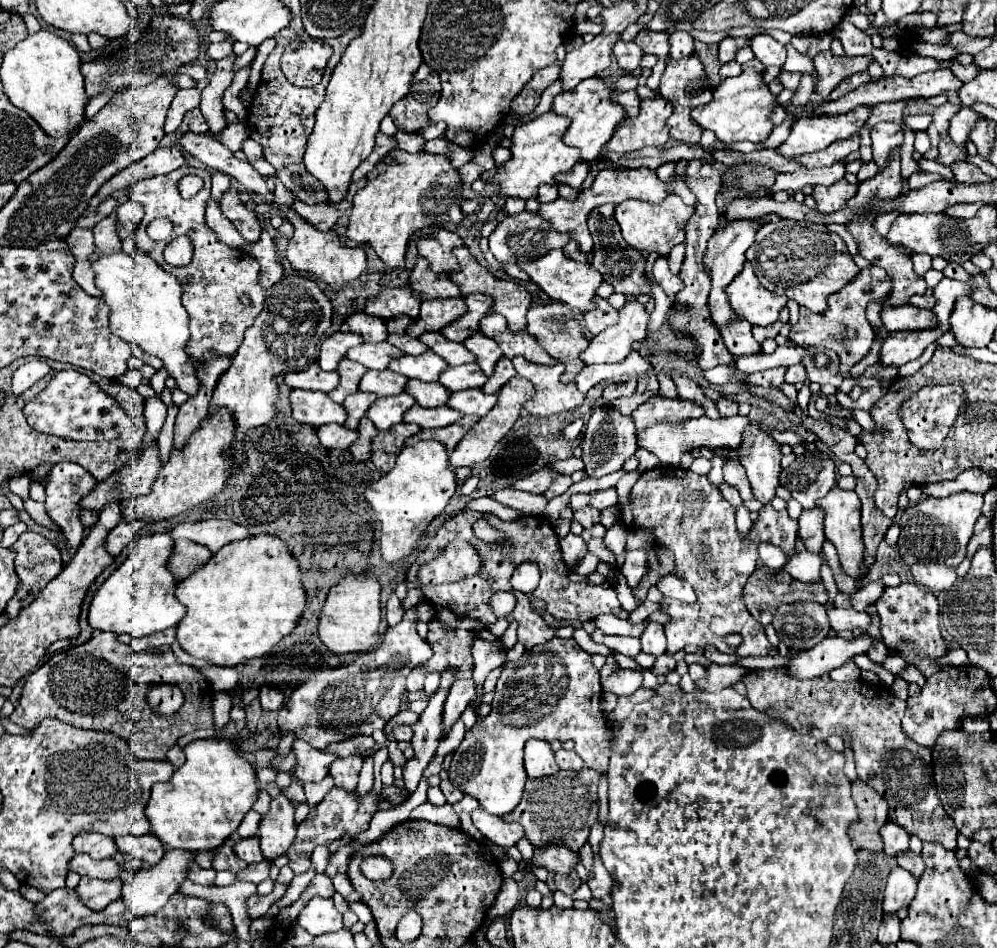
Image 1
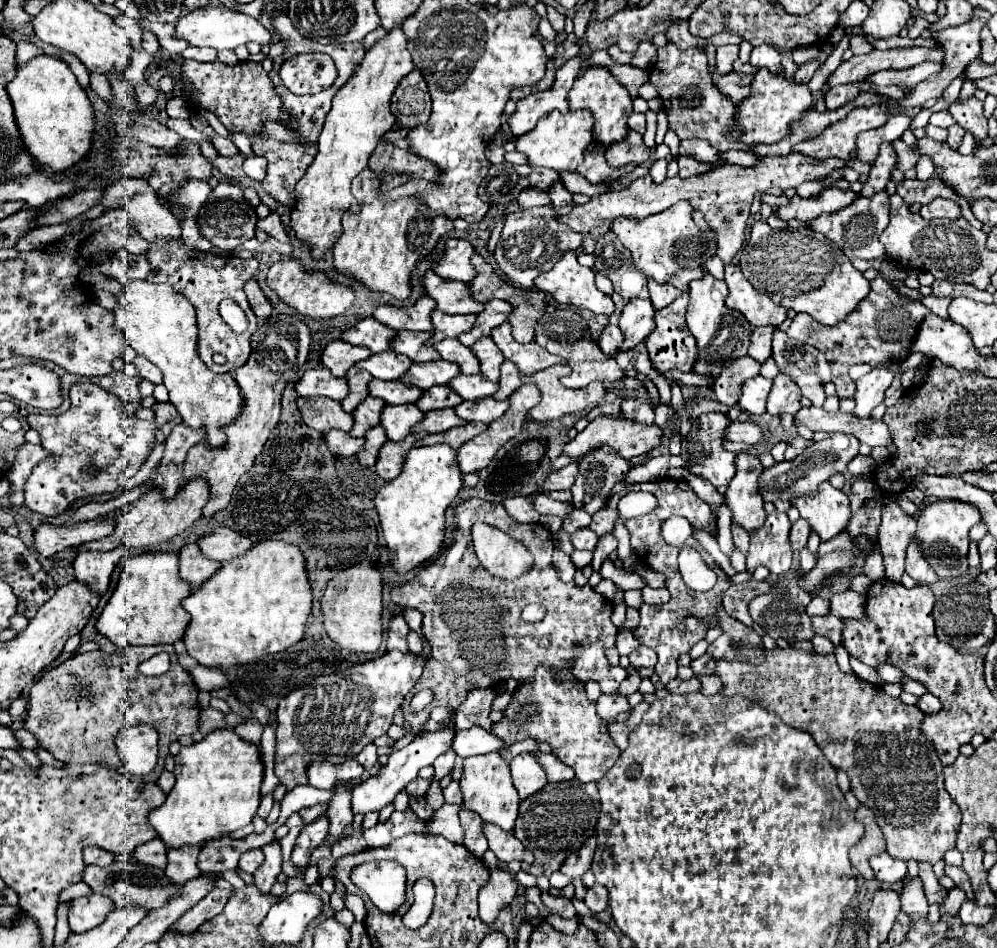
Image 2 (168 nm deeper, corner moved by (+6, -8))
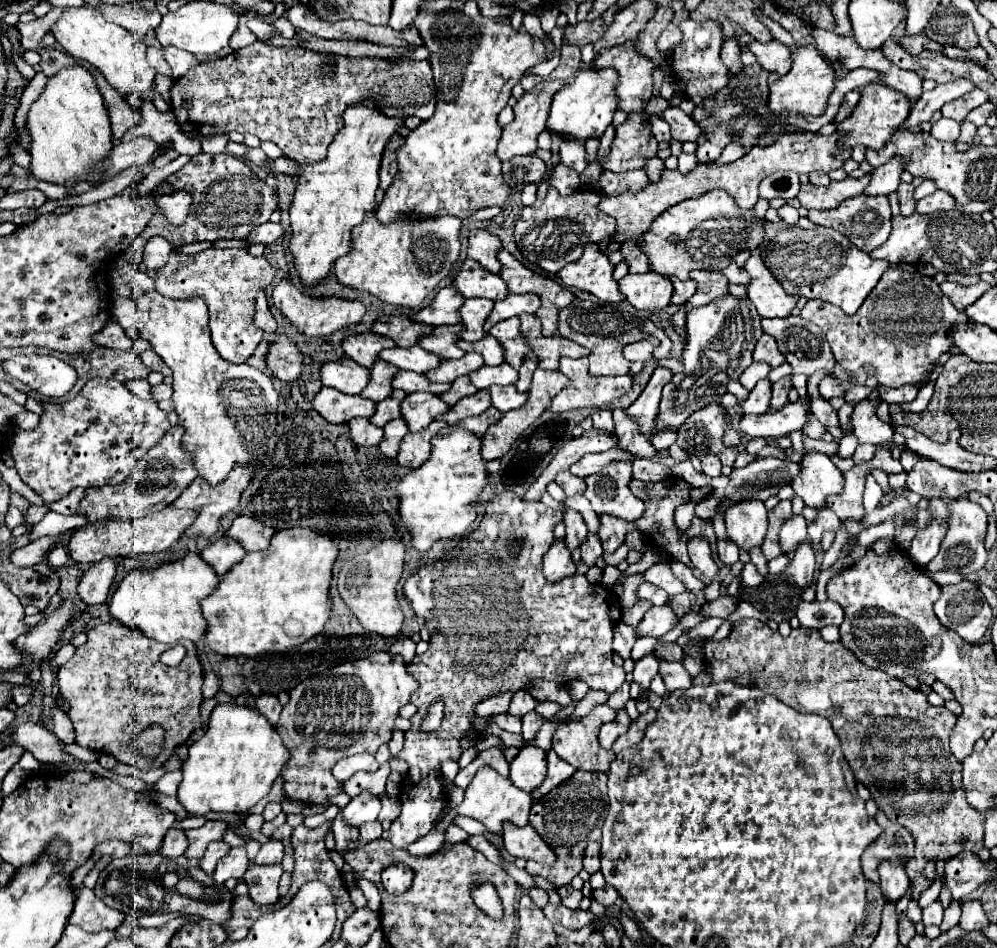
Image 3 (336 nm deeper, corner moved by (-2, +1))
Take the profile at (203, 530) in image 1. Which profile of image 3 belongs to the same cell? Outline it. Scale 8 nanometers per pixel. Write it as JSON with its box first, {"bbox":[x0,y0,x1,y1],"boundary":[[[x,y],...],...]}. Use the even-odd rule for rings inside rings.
{"bbox":[225,517,275,551],"boundary":[[[235,517],[231,527],[225,531],[227,537],[231,537],[233,541],[237,541],[245,551],[263,551],[269,545],[271,535],[275,533],[273,527],[267,527],[251,517]]]}

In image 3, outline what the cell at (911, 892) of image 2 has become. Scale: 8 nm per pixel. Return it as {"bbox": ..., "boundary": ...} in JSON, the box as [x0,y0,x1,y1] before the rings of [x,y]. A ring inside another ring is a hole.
{"bbox":[923,901,943,925],"boundary":[[[935,901],[935,903],[931,903],[929,907],[923,909],[923,923],[925,925],[941,925],[941,919],[943,919],[941,901]]]}

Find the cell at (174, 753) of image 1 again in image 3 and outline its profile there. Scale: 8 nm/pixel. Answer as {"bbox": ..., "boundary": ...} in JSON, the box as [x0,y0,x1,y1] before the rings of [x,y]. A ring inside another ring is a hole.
{"bbox":[155,771,181,795],"boundary":[[[171,771],[171,773],[165,773],[157,783],[155,783],[155,789],[163,795],[177,795],[177,787],[181,783],[181,771]]]}

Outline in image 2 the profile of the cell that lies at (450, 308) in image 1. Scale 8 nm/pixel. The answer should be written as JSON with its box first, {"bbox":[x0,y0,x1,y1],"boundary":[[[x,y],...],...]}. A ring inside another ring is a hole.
{"bbox":[431,310,477,340],"boundary":[[[435,310],[431,314],[435,334],[437,334],[437,338],[443,336],[443,340],[445,338],[457,338],[457,336],[469,332],[475,324],[475,318],[477,318],[477,314],[463,314],[463,316],[455,314],[455,316],[451,316],[451,314],[443,314],[439,310]]]}

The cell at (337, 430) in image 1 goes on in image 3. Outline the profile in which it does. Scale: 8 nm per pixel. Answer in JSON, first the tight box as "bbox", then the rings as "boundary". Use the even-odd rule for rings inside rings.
{"bbox":[347,419,383,445],"boundary":[[[351,419],[347,425],[355,445],[379,445],[383,439],[383,429],[371,425],[369,419]]]}

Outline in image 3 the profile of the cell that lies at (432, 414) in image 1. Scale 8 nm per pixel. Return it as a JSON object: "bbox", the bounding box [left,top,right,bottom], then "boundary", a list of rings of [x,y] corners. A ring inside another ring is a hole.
{"bbox":[443,391,491,425],"boundary":[[[477,391],[475,395],[471,397],[465,397],[463,401],[457,401],[455,407],[451,407],[443,419],[449,423],[449,425],[455,425],[459,421],[463,421],[465,417],[473,417],[473,415],[481,415],[485,409],[491,407],[491,397],[489,397],[489,391]]]}

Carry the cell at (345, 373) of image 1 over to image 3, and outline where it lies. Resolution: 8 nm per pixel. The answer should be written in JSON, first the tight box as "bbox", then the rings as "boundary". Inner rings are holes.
{"bbox":[363,359,399,403],"boundary":[[[377,359],[375,365],[369,369],[371,371],[371,381],[369,385],[363,389],[363,397],[365,399],[371,399],[375,403],[383,401],[389,393],[391,393],[391,379],[393,375],[399,371],[395,365],[387,363],[387,361],[381,361]]]}

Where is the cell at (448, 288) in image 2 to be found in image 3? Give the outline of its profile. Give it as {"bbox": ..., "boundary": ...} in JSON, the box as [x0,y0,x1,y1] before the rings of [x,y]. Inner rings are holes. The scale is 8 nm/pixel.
{"bbox":[453,259,507,301],"boundary":[[[471,259],[463,261],[461,269],[455,275],[453,285],[465,299],[485,297],[485,299],[497,301],[497,299],[505,299],[507,295],[507,285],[503,283],[503,279],[495,273],[481,269],[479,263]]]}

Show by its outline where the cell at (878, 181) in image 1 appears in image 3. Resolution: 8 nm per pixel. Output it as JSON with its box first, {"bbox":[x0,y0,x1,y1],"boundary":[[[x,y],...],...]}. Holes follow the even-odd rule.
{"bbox":[807,195,891,253],"boundary":[[[867,195],[851,197],[851,199],[843,201],[843,205],[831,209],[831,211],[809,211],[807,219],[813,221],[815,225],[831,227],[831,229],[843,233],[853,245],[857,245],[859,249],[865,249],[867,253],[881,247],[887,241],[889,231],[891,231],[891,207],[889,207],[887,197],[867,197]]]}

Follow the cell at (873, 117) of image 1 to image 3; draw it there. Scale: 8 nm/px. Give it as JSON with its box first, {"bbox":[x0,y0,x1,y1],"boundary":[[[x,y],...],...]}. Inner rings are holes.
{"bbox":[925,5,977,49],"boundary":[[[939,5],[925,27],[929,39],[937,43],[957,45],[961,49],[977,47],[977,33],[973,29],[973,21],[961,13],[957,7]]]}

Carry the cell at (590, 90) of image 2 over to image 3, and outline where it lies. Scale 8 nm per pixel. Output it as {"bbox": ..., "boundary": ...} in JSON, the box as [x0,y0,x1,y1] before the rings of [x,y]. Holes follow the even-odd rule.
{"bbox":[595,41,653,113],"boundary":[[[633,41],[623,45],[601,49],[595,55],[595,69],[615,69],[617,71],[617,85],[615,93],[619,99],[617,109],[623,113],[643,113],[647,99],[653,95],[653,63],[641,57],[633,49]]]}

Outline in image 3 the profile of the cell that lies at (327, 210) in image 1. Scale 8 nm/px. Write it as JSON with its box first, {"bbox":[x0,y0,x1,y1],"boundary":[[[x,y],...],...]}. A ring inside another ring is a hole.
{"bbox":[249,223,285,245],"boundary":[[[263,223],[263,225],[257,225],[251,233],[249,233],[249,241],[251,243],[265,243],[265,245],[271,245],[273,241],[277,241],[279,237],[285,235],[285,229],[281,223]]]}

